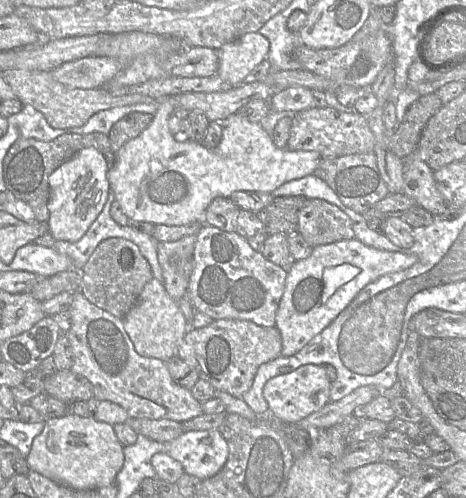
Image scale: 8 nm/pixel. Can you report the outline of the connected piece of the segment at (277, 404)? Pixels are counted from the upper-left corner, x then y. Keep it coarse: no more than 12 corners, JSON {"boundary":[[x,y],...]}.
{"boundary":[[324,366],[266,382],[267,416],[297,424],[330,402]]}

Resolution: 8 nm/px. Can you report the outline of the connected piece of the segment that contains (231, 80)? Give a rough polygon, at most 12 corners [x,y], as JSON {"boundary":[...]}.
{"boundary":[[259,31],[217,49],[217,75],[231,87],[267,58]]}

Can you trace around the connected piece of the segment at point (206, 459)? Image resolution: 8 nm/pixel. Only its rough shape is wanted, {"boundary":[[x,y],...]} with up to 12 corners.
{"boundary":[[218,429],[183,433],[165,452],[206,480],[229,447]]}

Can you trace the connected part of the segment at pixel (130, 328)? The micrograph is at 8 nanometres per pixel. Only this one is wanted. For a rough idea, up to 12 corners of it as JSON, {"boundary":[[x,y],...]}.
{"boundary":[[155,277],[122,323],[138,354],[166,363],[189,329]]}

